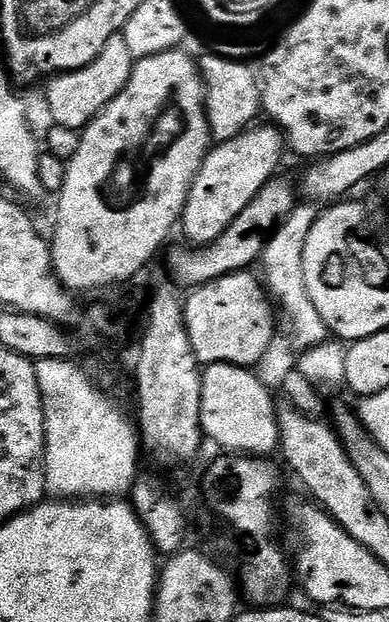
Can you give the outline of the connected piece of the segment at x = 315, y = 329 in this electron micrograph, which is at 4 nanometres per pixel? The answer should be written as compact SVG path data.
M298 202L287 221L283 221L283 225L279 225L276 233L269 238L259 260L259 267L265 270L263 279L267 289L280 308L282 305L285 309L289 327L293 330L293 343L300 349L317 347L331 335L323 317L319 317L319 309L315 309L315 301L311 301L311 293L307 293L307 277L303 277L303 249L307 245L307 233L311 233L311 225L315 225L319 214L318 208L313 207L316 206L312 202Z

